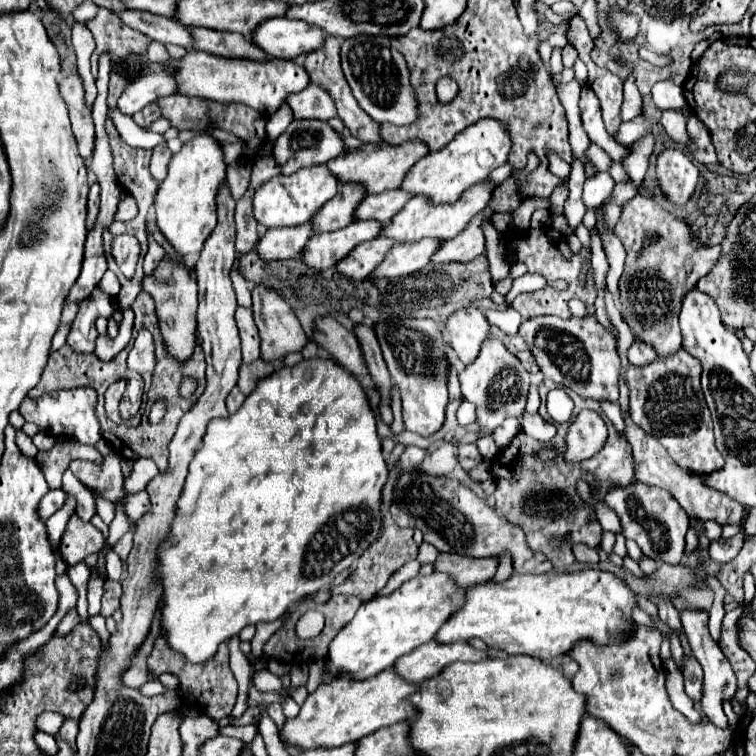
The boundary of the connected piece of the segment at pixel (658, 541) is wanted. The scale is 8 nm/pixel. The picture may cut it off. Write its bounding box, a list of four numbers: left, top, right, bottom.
[603,483,689,563]

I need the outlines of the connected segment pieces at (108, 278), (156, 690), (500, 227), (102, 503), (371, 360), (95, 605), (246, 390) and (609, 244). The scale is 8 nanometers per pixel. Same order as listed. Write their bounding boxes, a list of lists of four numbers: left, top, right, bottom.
[[99,271,121,297],[139,679,165,697],[491,213,511,233],[91,491,115,525],[353,323,393,399],[87,565,105,617],[237,357,275,395],[597,213,625,299]]

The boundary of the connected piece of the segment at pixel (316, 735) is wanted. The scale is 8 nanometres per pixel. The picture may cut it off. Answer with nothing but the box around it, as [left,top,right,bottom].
[279,669,417,751]

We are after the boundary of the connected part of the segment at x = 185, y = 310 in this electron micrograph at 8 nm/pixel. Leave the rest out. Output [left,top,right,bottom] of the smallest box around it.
[141,257,197,361]

